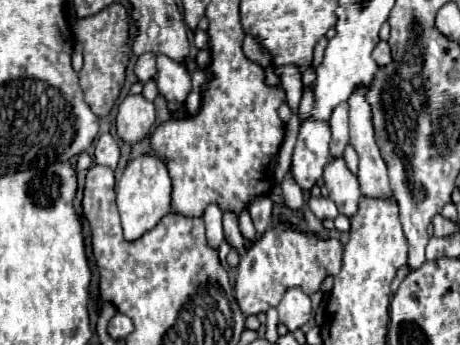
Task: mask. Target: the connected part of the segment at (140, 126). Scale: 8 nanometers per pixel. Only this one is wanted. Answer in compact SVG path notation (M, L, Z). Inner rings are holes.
M127 96L117 110L115 118L117 136L129 146L147 138L155 126L155 108L153 102L139 96Z

